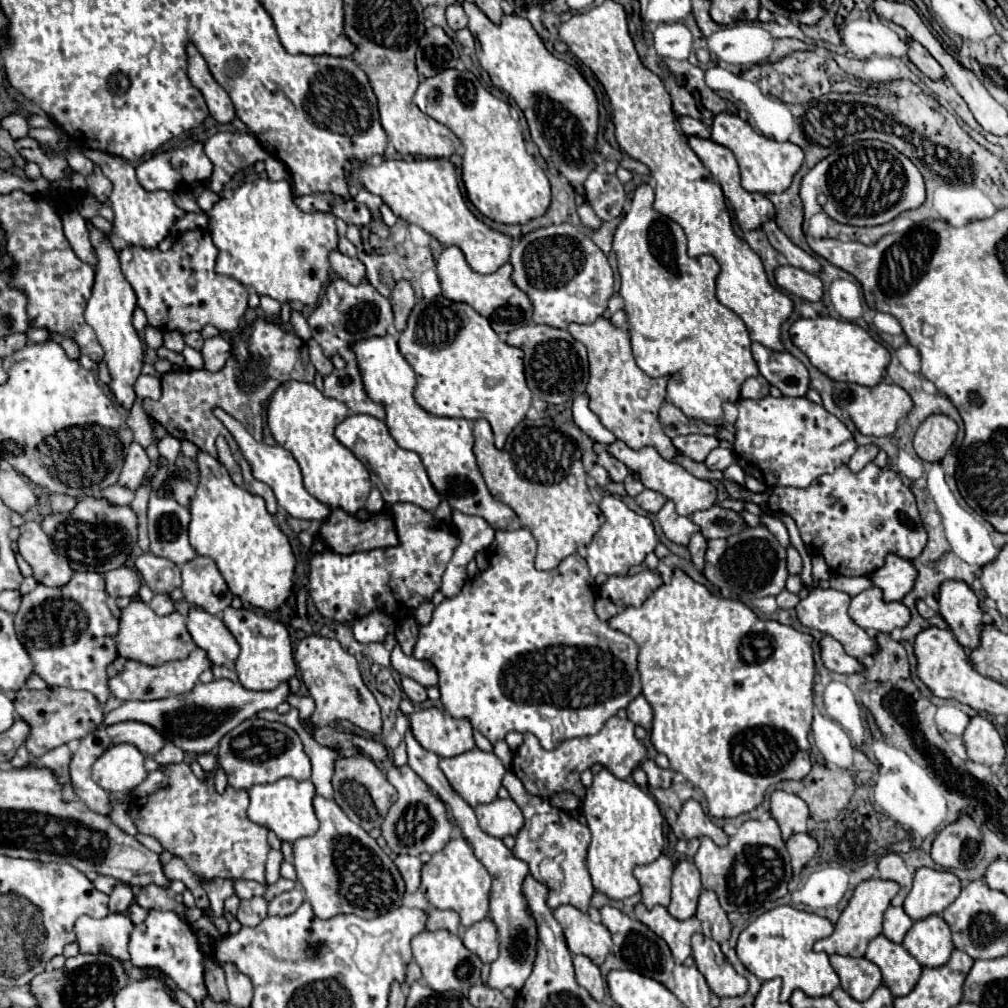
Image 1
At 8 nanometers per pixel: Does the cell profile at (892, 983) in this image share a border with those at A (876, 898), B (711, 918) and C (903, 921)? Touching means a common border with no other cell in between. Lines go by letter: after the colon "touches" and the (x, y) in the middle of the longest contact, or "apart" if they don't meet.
A: touches (870, 941)
B: apart
C: touches (890, 939)

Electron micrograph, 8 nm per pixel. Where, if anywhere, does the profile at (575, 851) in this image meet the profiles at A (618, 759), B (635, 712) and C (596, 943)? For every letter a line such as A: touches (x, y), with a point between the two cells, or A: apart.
A: touches (525, 788)
B: apart
C: touches (572, 906)

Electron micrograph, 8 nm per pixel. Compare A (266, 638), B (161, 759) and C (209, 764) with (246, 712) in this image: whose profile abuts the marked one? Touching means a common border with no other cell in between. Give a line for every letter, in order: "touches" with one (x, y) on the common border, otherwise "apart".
A: touches (260, 690)
B: touches (176, 746)
C: touches (206, 752)

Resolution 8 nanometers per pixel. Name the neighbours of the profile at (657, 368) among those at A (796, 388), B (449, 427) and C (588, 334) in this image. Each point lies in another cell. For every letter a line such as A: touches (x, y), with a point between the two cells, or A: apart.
A: touches (754, 358)
B: apart
C: touches (641, 368)

